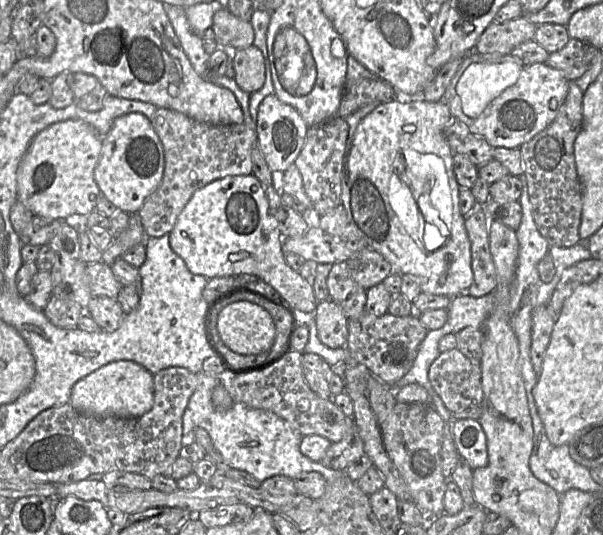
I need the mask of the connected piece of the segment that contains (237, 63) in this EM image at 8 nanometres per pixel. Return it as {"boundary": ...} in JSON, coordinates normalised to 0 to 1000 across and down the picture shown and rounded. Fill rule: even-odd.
{"boundary":[[[416,84],[395,92],[386,108],[388,150],[406,172],[421,174],[439,151],[439,112],[431,92]]]}

